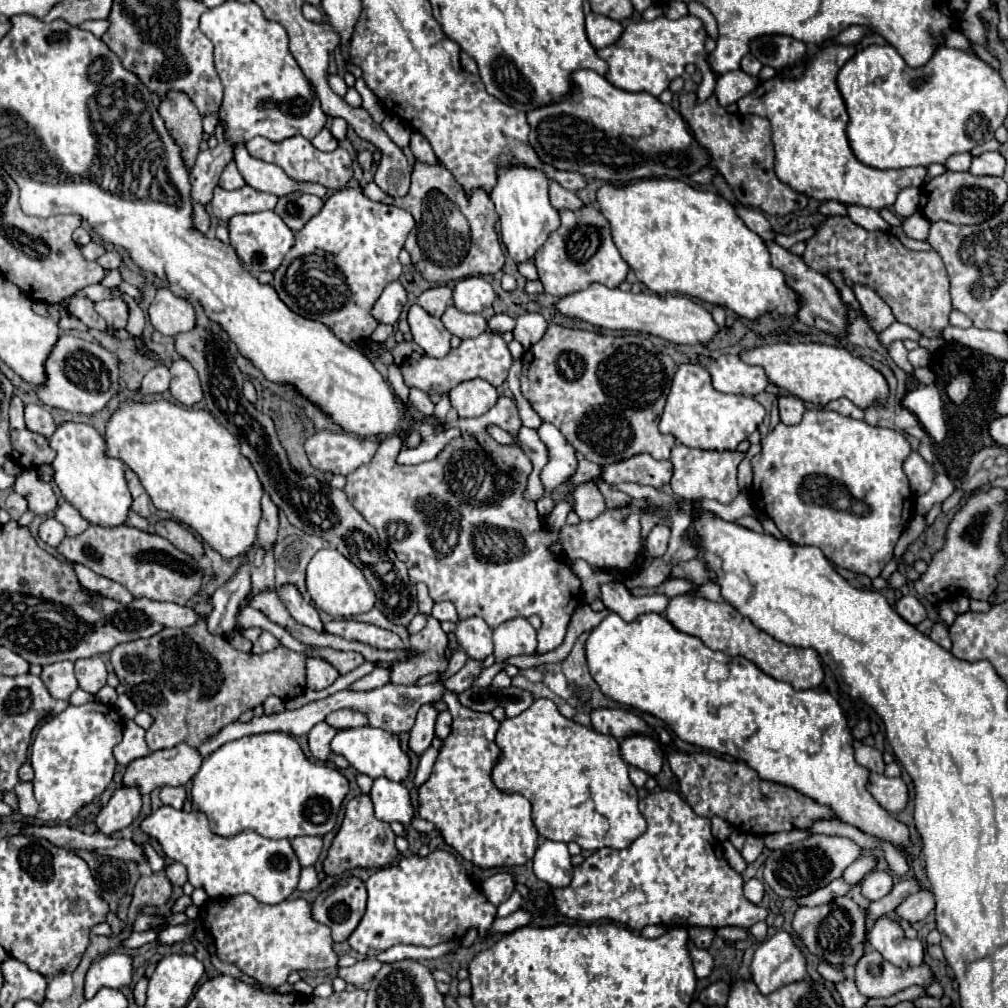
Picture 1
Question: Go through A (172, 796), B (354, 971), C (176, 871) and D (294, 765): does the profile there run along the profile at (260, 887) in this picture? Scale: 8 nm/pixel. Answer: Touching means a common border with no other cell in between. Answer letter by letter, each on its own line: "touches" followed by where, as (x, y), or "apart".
A: touches (172, 807)
B: apart
C: touches (184, 866)
D: touches (239, 832)

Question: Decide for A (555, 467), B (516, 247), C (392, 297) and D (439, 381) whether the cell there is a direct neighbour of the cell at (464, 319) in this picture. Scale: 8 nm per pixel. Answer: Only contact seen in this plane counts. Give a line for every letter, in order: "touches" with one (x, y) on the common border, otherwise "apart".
A: apart
B: apart
C: apart
D: touches (474, 337)

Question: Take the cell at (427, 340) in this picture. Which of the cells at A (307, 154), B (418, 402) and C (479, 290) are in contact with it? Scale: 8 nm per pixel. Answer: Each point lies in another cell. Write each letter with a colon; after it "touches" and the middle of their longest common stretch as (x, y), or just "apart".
A: apart
B: apart
C: apart

